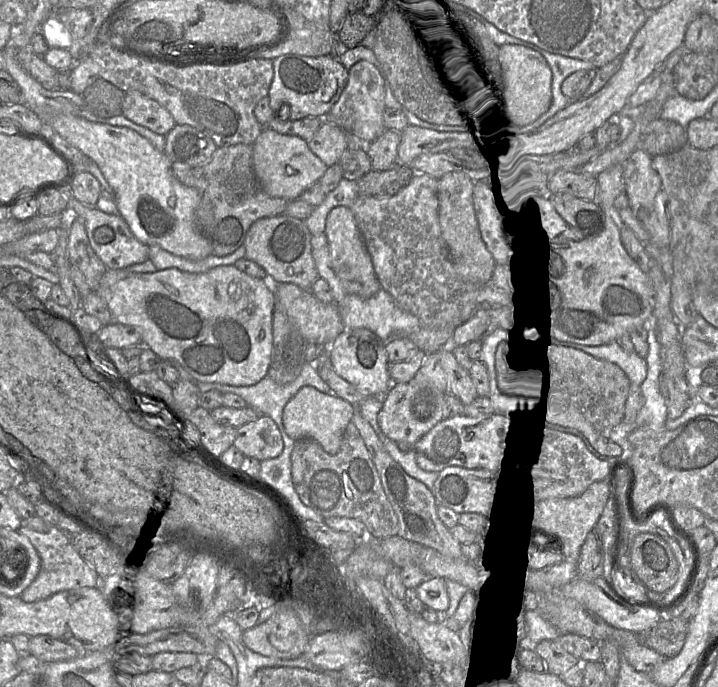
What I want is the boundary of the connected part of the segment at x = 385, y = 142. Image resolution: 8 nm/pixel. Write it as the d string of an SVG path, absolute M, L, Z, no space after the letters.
M386 130L373 142L366 144L366 153L370 158L372 170L385 171L398 163L400 133Z

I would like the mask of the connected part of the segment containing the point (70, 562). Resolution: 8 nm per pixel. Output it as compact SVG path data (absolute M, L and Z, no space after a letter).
M22 525L18 532L29 539L41 559L38 575L20 595L22 601L32 603L61 591L99 586L100 578L74 548L71 542L72 536L64 534L57 526L50 526L47 532L37 532Z

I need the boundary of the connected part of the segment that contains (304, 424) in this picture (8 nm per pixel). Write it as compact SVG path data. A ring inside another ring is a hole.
M303 386L283 408L282 422L287 435L294 441L309 438L321 445L330 455L338 452L343 433L351 422L354 405L337 397L326 395L314 387Z

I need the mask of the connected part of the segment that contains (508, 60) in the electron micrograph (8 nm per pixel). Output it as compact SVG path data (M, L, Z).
M496 45L496 59L508 122L517 126L532 123L547 111L551 103L550 67L540 53L521 45Z

